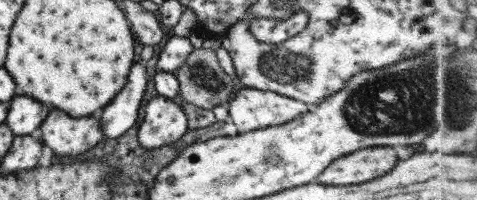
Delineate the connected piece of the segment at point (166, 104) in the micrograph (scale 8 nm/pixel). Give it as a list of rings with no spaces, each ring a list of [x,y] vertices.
[[[156,95],[144,107],[145,115],[136,131],[138,143],[144,149],[156,149],[180,139],[187,129],[187,118],[172,100]]]

